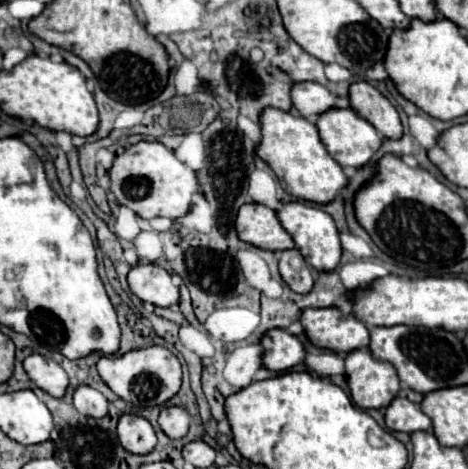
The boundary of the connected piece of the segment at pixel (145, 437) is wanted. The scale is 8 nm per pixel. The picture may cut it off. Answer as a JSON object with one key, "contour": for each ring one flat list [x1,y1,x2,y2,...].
{"contour":[[126,413,118,421,118,439,122,447,130,453,150,453,156,445,156,433,148,419,140,415]]}

